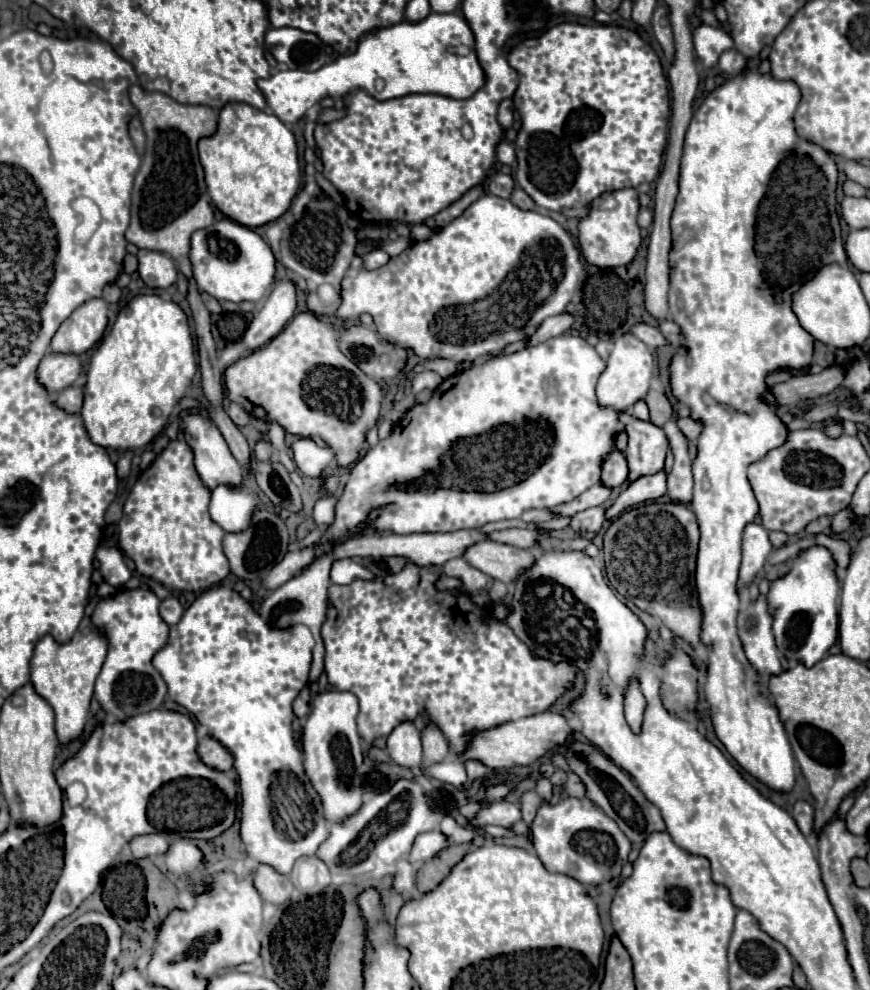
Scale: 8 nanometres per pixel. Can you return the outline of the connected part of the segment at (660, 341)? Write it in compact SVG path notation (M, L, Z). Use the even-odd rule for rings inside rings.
M644 322L634 324L634 326L630 328L630 332L632 332L634 336L638 336L642 342L646 342L648 346L652 346L652 348L658 348L658 346L664 346L664 344L666 344L666 340L664 340L664 336L660 334L660 330L654 328L654 326L650 326L650 324L644 324Z

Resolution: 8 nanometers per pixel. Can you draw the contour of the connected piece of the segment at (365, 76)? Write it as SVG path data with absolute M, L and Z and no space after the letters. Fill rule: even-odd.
M430 12L420 22L402 20L394 26L376 28L376 30L360 36L356 52L344 54L338 60L334 60L332 64L326 64L326 66L322 66L314 72L282 70L282 72L272 74L270 78L258 80L258 86L260 86L268 106L286 124L294 124L296 120L300 120L306 114L306 110L316 106L322 98L346 98L348 94L358 92L358 90L364 90L366 94L370 94L372 98L376 98L380 102L392 100L392 98L402 98L402 96L408 96L408 94L442 94L442 96L448 96L448 98L464 100L464 98L470 98L482 84L484 84L484 72L482 72L478 58L476 58L476 52L474 52L472 30L468 28L466 20L456 12L446 12L446 14ZM458 44L470 46L470 54L468 56L454 56L446 50L448 46L458 46Z

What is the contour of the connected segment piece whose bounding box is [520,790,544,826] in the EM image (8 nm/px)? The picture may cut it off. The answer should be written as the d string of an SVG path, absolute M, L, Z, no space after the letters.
M530 790L530 792L524 792L522 796L520 796L520 808L522 808L522 820L530 826L530 822L534 820L534 816L536 816L536 810L538 810L538 806L542 804L544 800L534 792L534 790Z

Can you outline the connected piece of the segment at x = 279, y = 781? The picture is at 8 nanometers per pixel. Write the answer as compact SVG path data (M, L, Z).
M218 584L204 590L186 608L180 622L170 626L166 646L152 658L154 668L168 686L168 696L184 706L198 724L208 728L210 738L218 740L234 756L234 770L242 794L240 838L256 862L270 864L280 874L288 874L300 856L316 854L318 844L330 834L322 800L304 774L304 758L292 736L292 702L308 684L312 646L314 638L304 624L274 628L232 586Z

